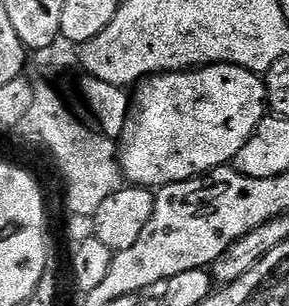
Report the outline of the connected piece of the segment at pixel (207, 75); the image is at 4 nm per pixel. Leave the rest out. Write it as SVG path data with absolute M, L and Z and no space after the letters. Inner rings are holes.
M201 66L190 70L174 70L172 74L152 74L146 80L138 83L133 93L135 93L135 103L132 106L130 103L129 113L126 115L126 122L123 124L123 131L117 142L117 157L124 179L128 183L144 188L162 188L174 182L184 182L200 174L207 174L210 170L218 170L221 166L234 163L237 152L245 148L245 144L251 139L255 129L262 124L269 110L266 81L252 70L246 70L240 66Z

